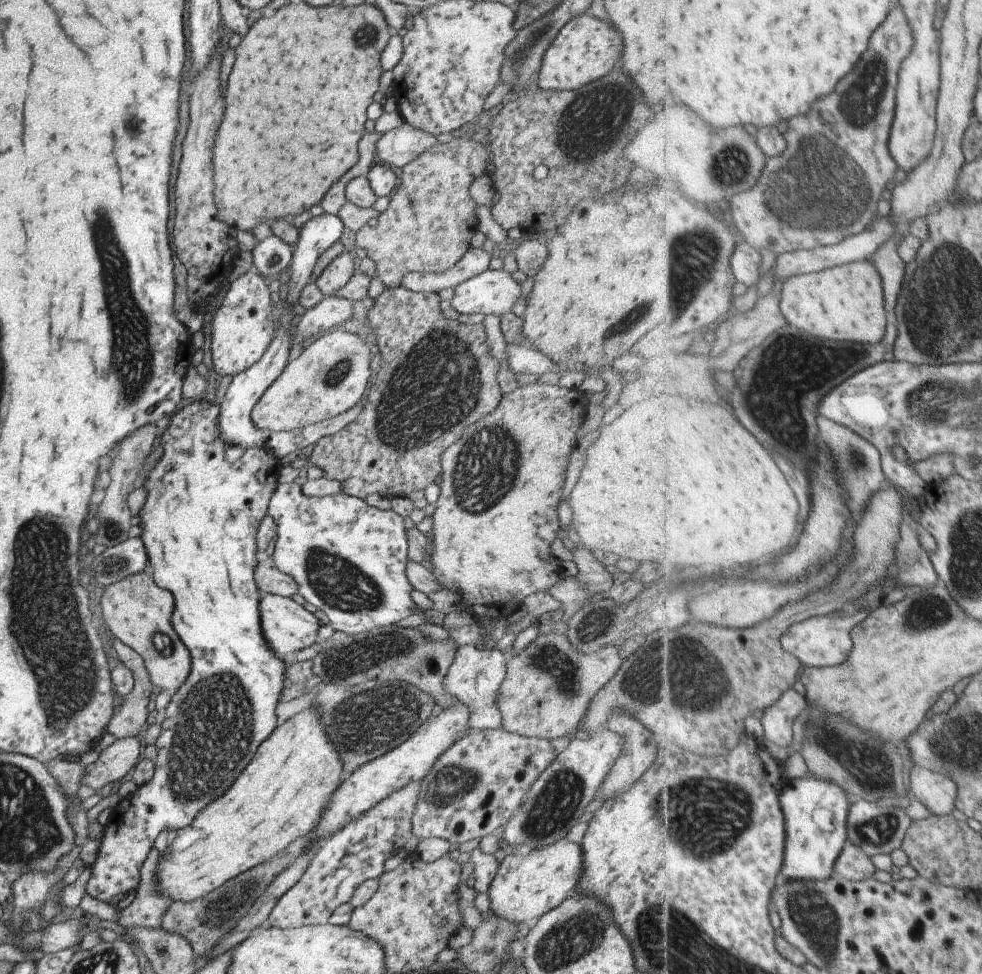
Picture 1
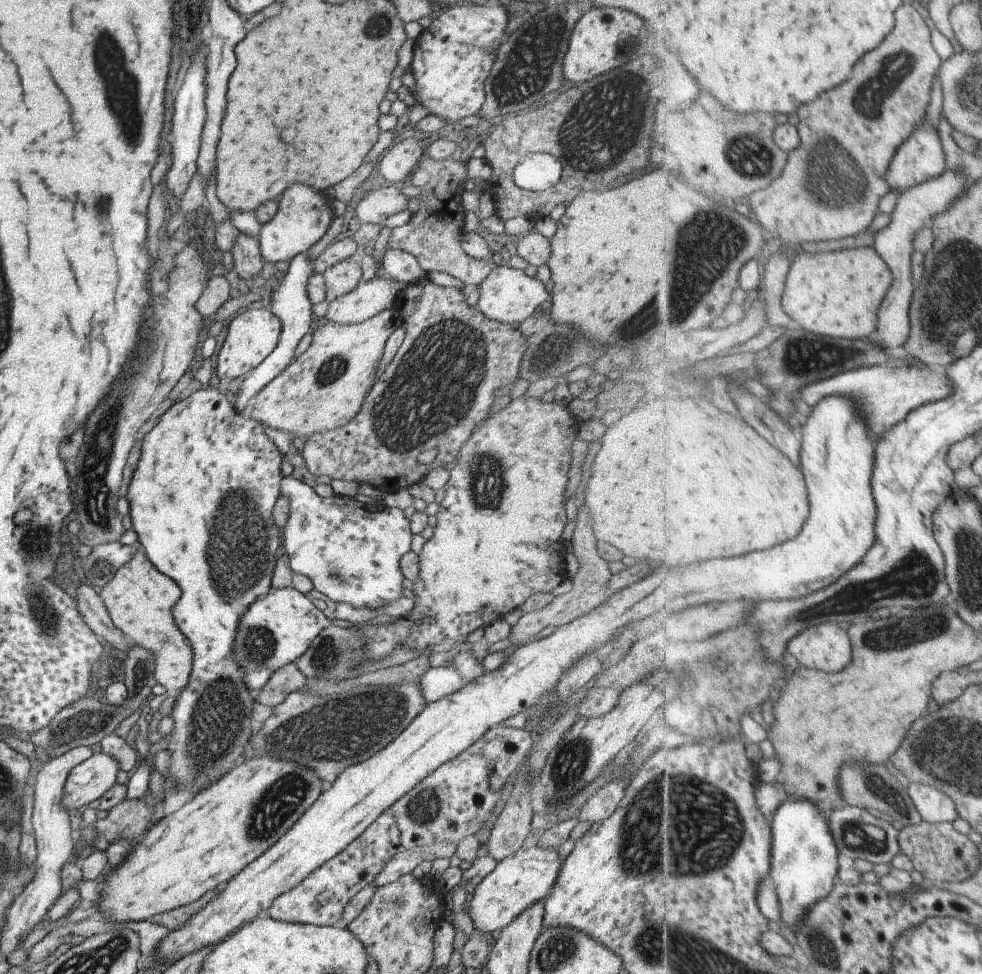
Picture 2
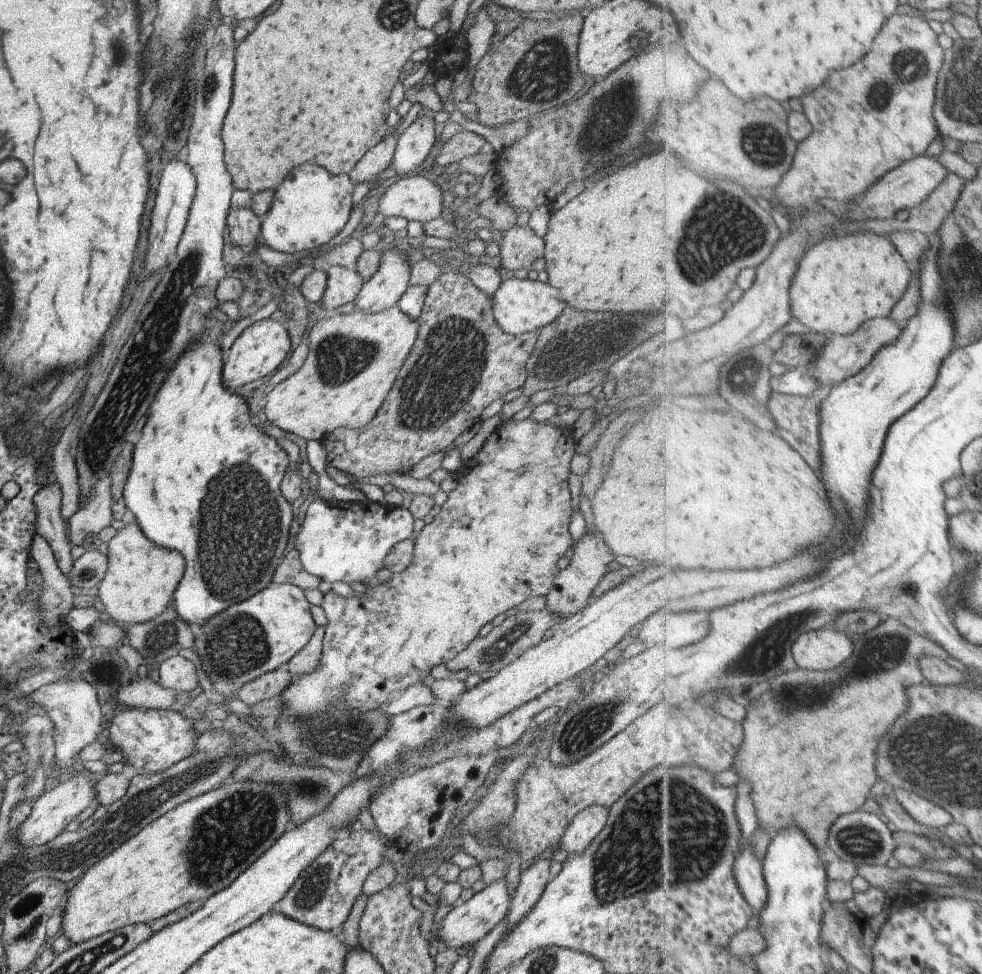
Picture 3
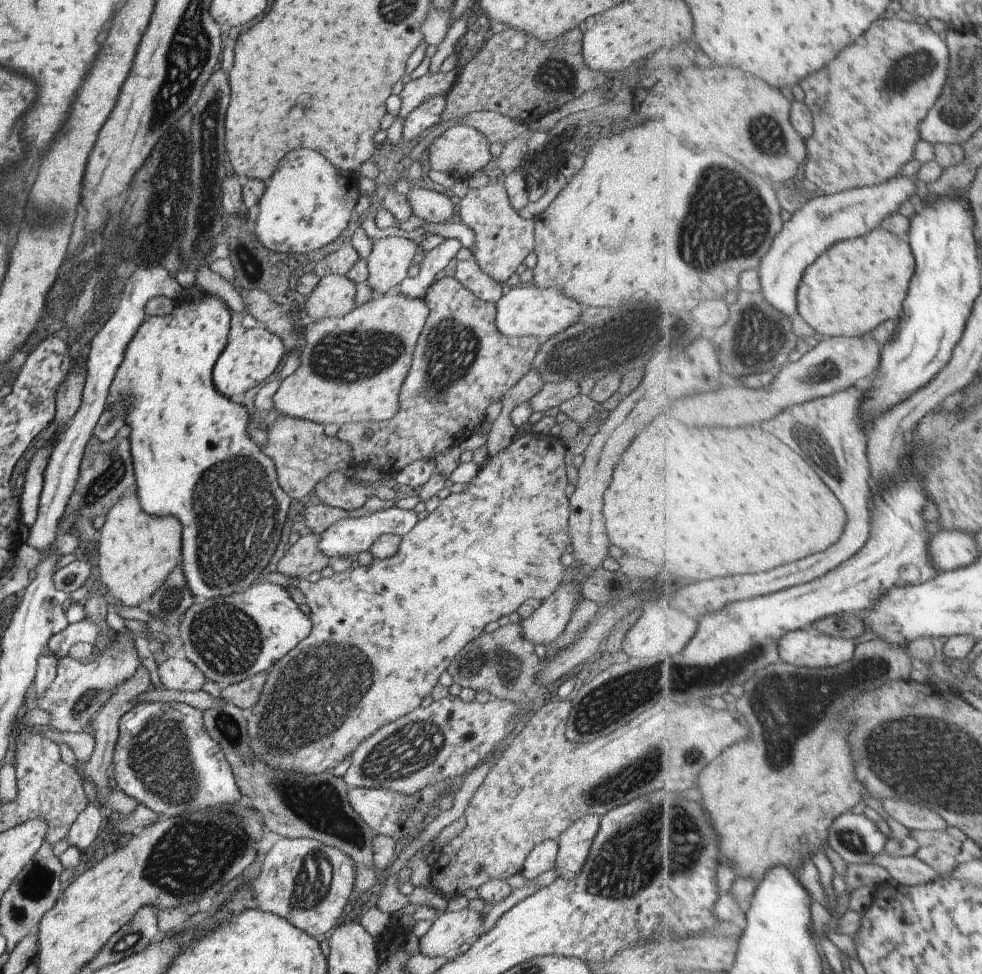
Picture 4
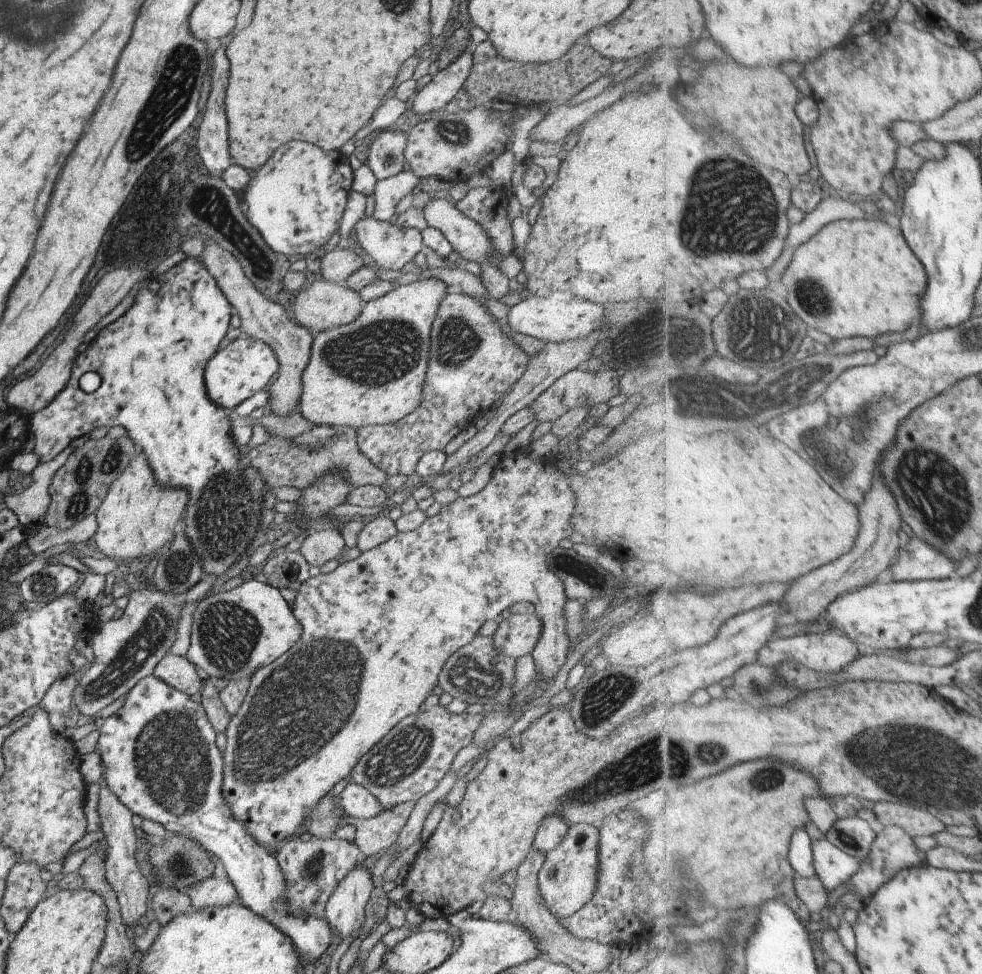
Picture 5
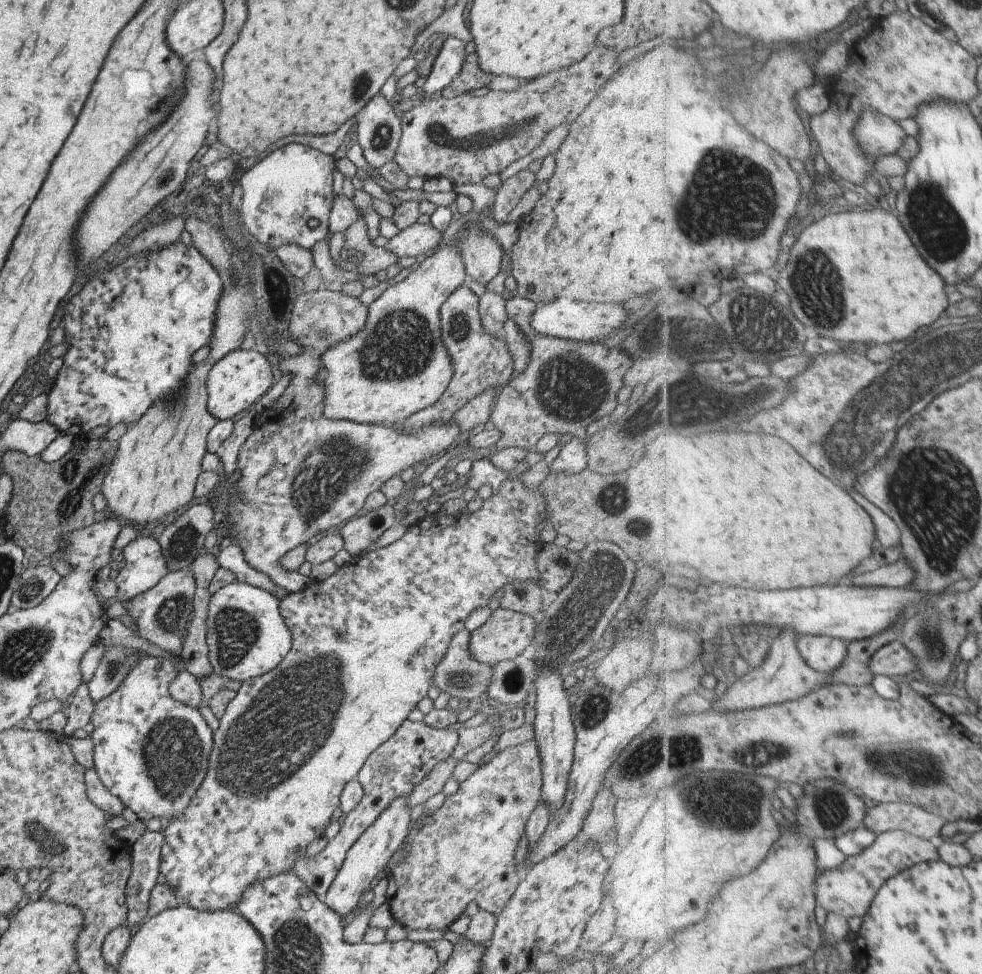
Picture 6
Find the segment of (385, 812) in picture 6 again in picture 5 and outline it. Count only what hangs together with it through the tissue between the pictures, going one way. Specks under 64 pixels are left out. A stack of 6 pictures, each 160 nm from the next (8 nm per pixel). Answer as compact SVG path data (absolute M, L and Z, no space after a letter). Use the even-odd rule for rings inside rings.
M360 855L358 865L349 870L349 874L331 892L331 898L325 904L323 920L339 937L357 932L360 937L364 922L364 908L373 889L368 858Z

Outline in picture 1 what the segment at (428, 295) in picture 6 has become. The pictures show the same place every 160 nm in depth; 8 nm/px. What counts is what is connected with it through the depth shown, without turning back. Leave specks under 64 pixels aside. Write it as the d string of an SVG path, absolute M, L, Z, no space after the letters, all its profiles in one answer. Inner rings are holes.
M331 328L285 365L251 409L251 422L266 432L287 432L316 425L344 413L356 405L365 390L365 382L371 373L369 360L373 350L372 344L363 342L356 333Z

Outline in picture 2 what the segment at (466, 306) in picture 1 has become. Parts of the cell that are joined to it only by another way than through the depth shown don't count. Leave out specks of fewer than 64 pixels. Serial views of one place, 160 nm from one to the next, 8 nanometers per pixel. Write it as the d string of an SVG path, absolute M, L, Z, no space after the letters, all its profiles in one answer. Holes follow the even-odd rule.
M505 263L493 266L485 280L477 286L479 296L475 308L486 318L501 322L501 324L517 327L523 320L533 315L539 315L547 298L550 298L548 287L544 286L536 277L529 278L524 272L509 268Z

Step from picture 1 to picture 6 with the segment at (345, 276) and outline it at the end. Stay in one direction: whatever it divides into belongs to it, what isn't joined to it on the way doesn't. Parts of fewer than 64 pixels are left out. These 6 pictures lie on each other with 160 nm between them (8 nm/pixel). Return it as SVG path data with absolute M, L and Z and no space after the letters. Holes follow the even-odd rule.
M308 288L292 302L287 334L289 340L303 349L313 349L321 354L337 343L352 338L366 321L368 309L356 298L345 296L339 290L327 288Z

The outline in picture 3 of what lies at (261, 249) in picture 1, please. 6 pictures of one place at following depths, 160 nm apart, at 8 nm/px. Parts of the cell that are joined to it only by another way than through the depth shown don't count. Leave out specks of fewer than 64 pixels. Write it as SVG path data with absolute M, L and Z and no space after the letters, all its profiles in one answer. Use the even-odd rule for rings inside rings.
M313 162L295 166L275 188L273 205L260 220L261 244L272 251L292 254L329 242L349 218L353 187L347 175L333 176Z

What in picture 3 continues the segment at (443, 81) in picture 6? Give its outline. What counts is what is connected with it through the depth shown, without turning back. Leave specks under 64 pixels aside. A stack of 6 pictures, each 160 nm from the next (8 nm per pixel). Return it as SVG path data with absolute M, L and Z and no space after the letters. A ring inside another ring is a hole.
M423 110L403 133L396 138L391 167L397 175L414 171L435 144L436 134L432 113Z

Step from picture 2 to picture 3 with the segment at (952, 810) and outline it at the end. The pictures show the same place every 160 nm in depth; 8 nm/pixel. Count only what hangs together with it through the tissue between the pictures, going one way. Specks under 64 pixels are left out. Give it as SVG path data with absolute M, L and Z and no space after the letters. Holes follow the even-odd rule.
M906 789L896 790L894 796L903 804L907 813L924 826L943 829L955 822L954 817L943 806L926 800L925 796Z

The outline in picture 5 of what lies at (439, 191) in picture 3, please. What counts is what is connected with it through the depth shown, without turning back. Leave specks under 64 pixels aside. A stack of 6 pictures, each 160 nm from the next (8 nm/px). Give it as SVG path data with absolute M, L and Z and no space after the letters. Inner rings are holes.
M445 198L431 199L421 212L428 227L441 232L452 251L463 261L479 263L495 254L491 250L489 236L479 228L479 224L466 218Z

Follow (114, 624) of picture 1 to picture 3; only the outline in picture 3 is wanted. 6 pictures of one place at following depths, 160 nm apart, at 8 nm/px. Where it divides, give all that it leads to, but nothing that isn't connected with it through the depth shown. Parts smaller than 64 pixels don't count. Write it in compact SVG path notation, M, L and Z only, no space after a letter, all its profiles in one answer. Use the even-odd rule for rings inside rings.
M129 517L123 528L107 543L105 576L99 582L97 605L103 617L111 622L127 625L155 620L169 604L183 574L183 558L175 550L165 550L151 544ZM171 656L163 659L158 666L158 684L175 692L190 692L198 684L197 672L194 665L182 656Z

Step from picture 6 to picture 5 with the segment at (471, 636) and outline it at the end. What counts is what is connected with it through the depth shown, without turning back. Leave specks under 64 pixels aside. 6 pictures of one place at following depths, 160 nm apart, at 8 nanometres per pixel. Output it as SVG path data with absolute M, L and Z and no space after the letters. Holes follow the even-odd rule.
M537 614L510 615L497 624L493 634L493 646L500 650L501 656L521 657L531 653L536 647L541 628Z

